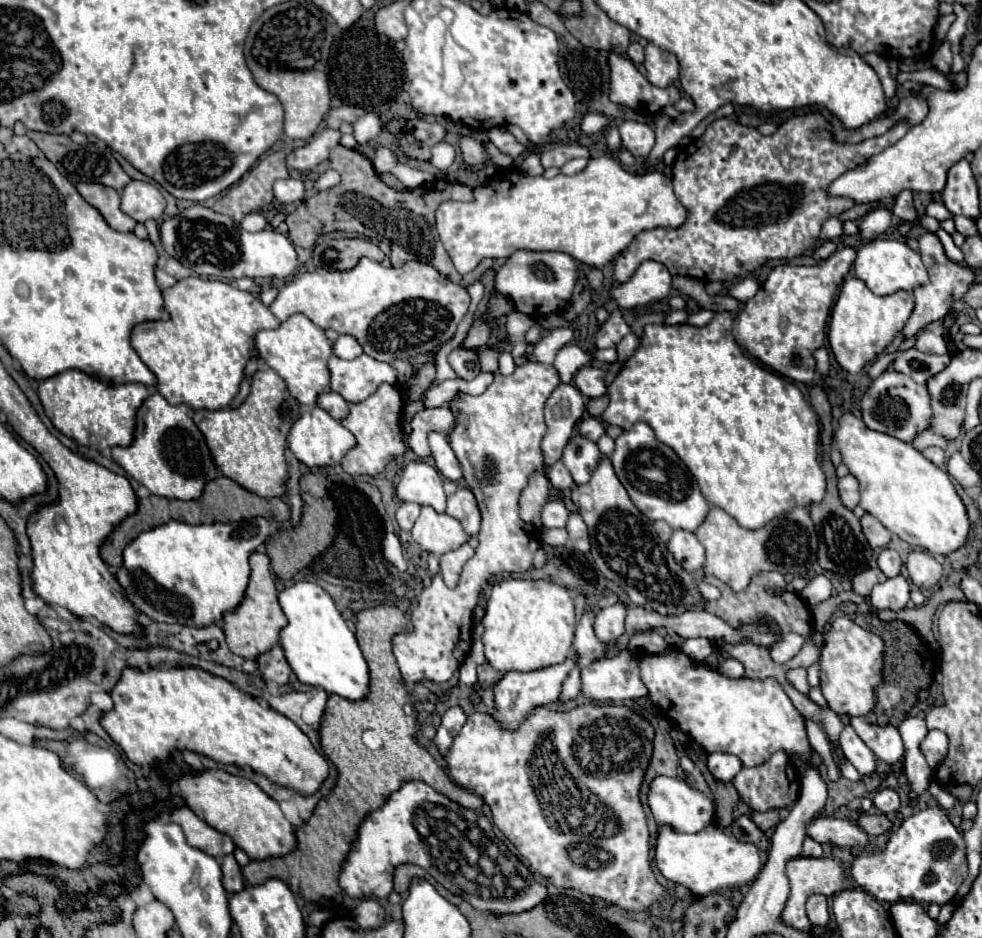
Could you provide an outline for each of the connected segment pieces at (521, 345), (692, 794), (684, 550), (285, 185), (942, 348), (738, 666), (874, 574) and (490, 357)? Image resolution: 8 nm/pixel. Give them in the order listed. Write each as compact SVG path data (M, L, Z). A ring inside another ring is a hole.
M513 310L513 312L507 314L507 334L509 334L511 344L513 344L511 354L513 354L513 360L515 360L517 366L525 362L525 356L523 356L523 354L525 354L525 346L527 346L527 344L523 342L523 334L525 334L533 324L535 324L535 320L533 320L531 316L523 314L523 312Z
M657 776L649 784L647 792L647 802L653 812L653 818L657 824L669 824L679 832L695 832L703 830L705 826L713 824L713 802L705 792L689 788L681 778L671 778L671 776Z
M673 530L667 548L675 554L675 560L681 566L687 566L687 570L691 572L697 572L705 562L705 548L693 532Z
M285 178L285 180L277 180L273 186L273 194L281 204L291 204L295 200L303 198L303 182L295 180L295 178Z
M921 330L917 334L917 342L915 348L927 354L947 354L947 344L943 340L943 336L933 334L931 330Z
M725 660L719 664L719 672L727 678L741 678L743 676L743 664L737 660Z
M867 568L863 570L861 574L857 574L853 578L853 590L859 594L859 596L869 596L871 594L871 588L875 586L875 582L879 582L883 576L883 572L879 568Z
M481 350L479 356L481 356L481 370L483 372L497 372L497 358L499 358L499 350Z

